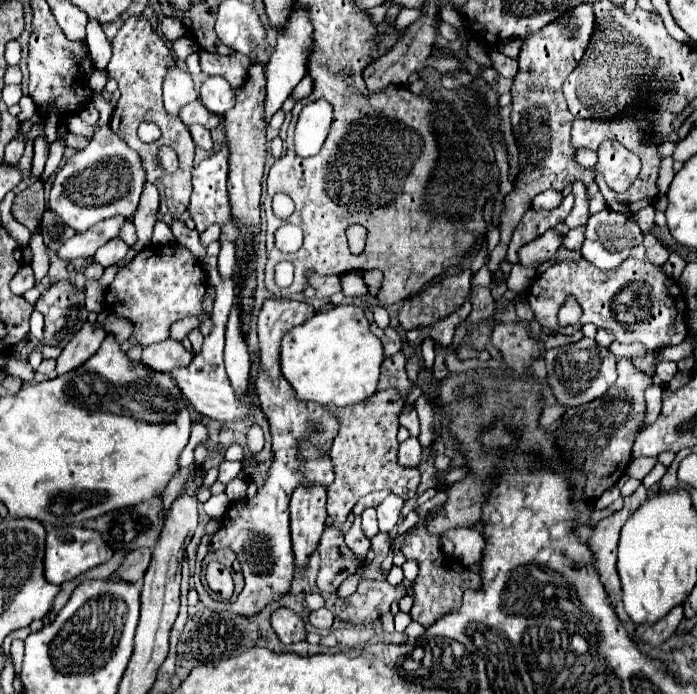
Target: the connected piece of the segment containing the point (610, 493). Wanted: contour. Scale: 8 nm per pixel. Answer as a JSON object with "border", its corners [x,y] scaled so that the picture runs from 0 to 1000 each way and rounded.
{"border":[[[879,700],[874,706],[869,706],[861,718],[854,723],[854,732],[857,735],[867,733],[879,725],[885,718],[891,715],[890,706]]]}

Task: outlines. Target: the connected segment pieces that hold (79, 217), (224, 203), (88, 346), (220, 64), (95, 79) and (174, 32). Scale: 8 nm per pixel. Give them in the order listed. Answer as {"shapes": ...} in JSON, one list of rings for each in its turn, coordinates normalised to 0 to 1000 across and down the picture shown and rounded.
{"shapes":[[[[148,182],[148,184],[142,184],[133,193],[128,210],[119,213],[119,216],[113,216],[110,222],[105,222],[99,228],[99,233],[82,248],[79,262],[73,268],[73,280],[70,280],[70,300],[99,329],[105,329],[108,334],[122,334],[133,323],[139,323],[139,320],[145,320],[151,314],[168,311],[168,308],[174,308],[179,314],[188,314],[194,308],[194,303],[197,303],[205,265],[208,265],[208,245],[202,239],[199,225],[188,213],[182,213],[182,207],[156,182]]],[[[323,199],[320,207],[317,207],[317,213],[311,219],[306,219],[303,225],[297,225],[277,245],[277,280],[274,280],[271,305],[274,305],[274,314],[280,317],[286,334],[297,331],[303,323],[323,326],[326,320],[334,317],[329,277],[326,277],[326,256],[329,256],[329,205]]],[[[122,464],[116,476],[105,481],[99,496],[90,501],[82,516],[82,539],[93,539],[110,530],[116,522],[125,522],[145,499],[151,487],[151,473],[142,464]]],[[[288,72],[286,81],[288,81],[288,101],[297,110],[320,110],[337,130],[352,124],[360,98],[357,81],[346,81],[340,75],[331,81],[311,81]]],[[[136,101],[133,107],[131,107],[131,130],[136,130],[136,133],[145,133],[148,127],[151,127],[151,121],[154,121],[154,115],[156,115],[156,107],[154,107],[154,101]]],[[[234,26],[231,46],[234,46],[234,52],[237,52],[240,61],[251,61],[251,58],[257,58],[257,55],[263,55],[268,49],[268,43],[260,35],[257,26]]]]}

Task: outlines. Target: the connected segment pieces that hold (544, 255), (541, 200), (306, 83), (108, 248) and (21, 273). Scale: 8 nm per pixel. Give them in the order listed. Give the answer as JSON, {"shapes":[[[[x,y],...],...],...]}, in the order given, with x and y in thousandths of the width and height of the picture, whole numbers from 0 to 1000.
{"shapes":[[[[785,331],[779,340],[747,354],[745,380],[753,386],[770,386],[773,380],[788,378],[796,369],[799,357],[805,354],[805,346],[808,340],[802,340],[796,331]]],[[[782,274],[776,280],[770,280],[762,291],[762,303],[791,303],[791,300],[799,300],[805,294],[805,280],[802,277],[793,277],[793,274]]],[[[438,110],[423,127],[420,127],[420,133],[418,133],[418,141],[420,144],[432,144],[432,141],[438,141],[438,138],[443,138],[443,133],[449,130],[449,118],[443,115],[443,110]]],[[[171,343],[171,346],[159,346],[156,352],[145,354],[136,366],[136,378],[142,378],[145,383],[159,383],[168,380],[171,375],[176,375],[185,363],[185,354]]],[[[33,380],[32,383],[14,406],[17,421],[29,427],[50,412],[46,386],[40,380]]]]}

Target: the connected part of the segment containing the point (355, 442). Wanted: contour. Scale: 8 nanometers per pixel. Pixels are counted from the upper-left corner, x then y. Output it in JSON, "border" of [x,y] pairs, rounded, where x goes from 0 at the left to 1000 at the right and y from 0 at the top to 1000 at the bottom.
{"border":[[[564,559],[538,565],[524,582],[506,582],[486,588],[481,582],[466,585],[484,605],[486,622],[478,631],[475,663],[481,677],[481,692],[469,703],[469,741],[481,755],[492,755],[512,726],[529,709],[541,709],[558,703],[567,715],[587,720],[598,715],[598,700],[604,695],[601,677],[581,677],[570,669],[570,617],[572,617],[572,594],[578,588],[578,573],[564,565]]]}

